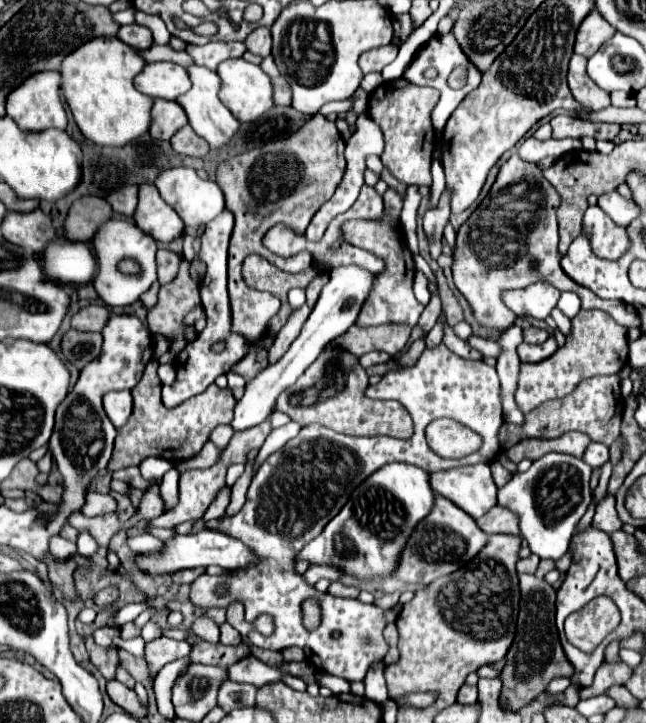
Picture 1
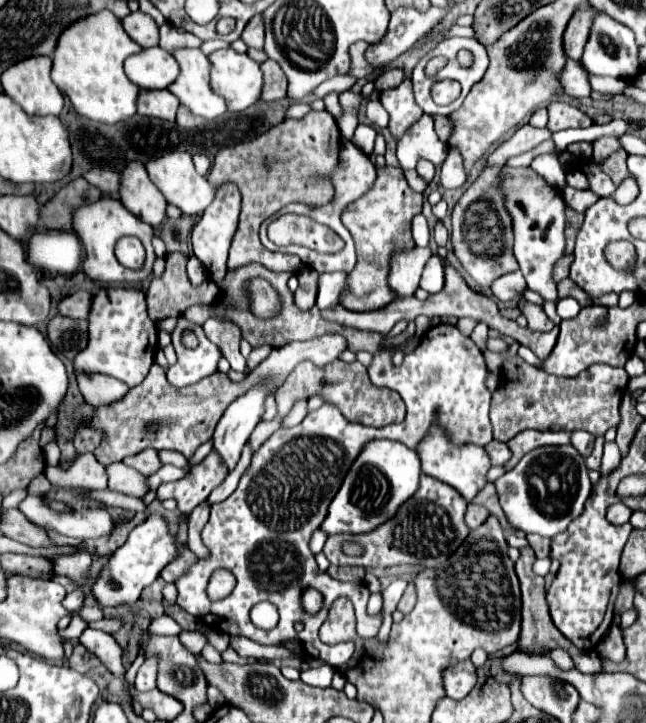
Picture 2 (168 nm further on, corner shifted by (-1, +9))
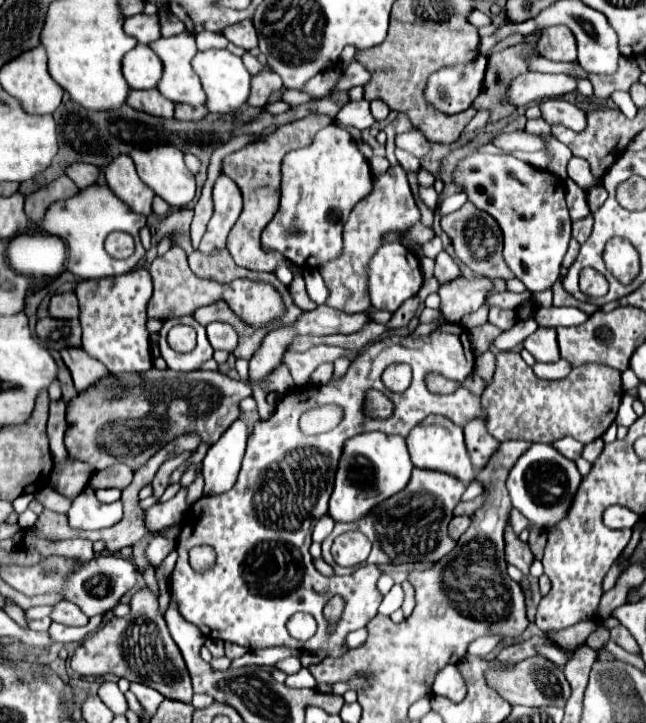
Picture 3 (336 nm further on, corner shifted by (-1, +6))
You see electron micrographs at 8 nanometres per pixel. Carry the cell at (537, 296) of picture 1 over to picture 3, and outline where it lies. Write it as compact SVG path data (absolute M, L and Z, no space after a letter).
M457 277L453 281L447 281L439 287L439 297L441 297L441 311L447 315L451 323L459 323L463 315L477 311L479 305L483 303L483 297L491 291L491 281L477 277L477 279L467 279L467 277Z

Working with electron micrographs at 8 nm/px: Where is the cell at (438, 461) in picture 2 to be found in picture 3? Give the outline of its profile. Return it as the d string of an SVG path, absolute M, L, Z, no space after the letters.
M436 416L432 419L427 417L419 425L415 425L415 429L411 429L411 433L407 435L407 447L409 447L409 455L415 467L453 473L465 485L469 485L475 479L475 469L471 465L471 459L467 455L465 441L463 441L463 428L446 417L441 416L440 419Z

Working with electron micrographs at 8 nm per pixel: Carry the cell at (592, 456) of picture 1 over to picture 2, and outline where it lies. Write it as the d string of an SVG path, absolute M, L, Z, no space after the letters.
M575 430L573 436L571 436L571 444L579 450L579 454L583 456L589 456L595 448L595 436L585 432L585 430Z

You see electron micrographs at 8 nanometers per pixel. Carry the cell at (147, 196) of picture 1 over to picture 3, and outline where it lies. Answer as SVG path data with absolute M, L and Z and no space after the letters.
M129 155L115 157L105 169L105 179L111 191L127 203L131 209L143 215L151 215L151 201L155 197L153 189L149 189L137 175L135 163Z

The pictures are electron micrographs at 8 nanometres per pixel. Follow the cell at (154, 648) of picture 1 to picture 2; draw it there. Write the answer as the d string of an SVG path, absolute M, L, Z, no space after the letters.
M151 656L151 658L147 658L147 660L143 662L143 666L139 668L137 678L135 678L135 686L137 686L139 690L151 690L151 688L155 688L157 664L159 664L159 660L157 660L155 656Z

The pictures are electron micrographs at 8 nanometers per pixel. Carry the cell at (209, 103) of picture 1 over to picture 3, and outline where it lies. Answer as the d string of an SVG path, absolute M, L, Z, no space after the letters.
M185 31L173 37L159 37L149 47L163 63L163 77L157 83L157 89L175 103L205 103L199 77L195 77L195 71L191 69L191 57L197 53L195 35Z

